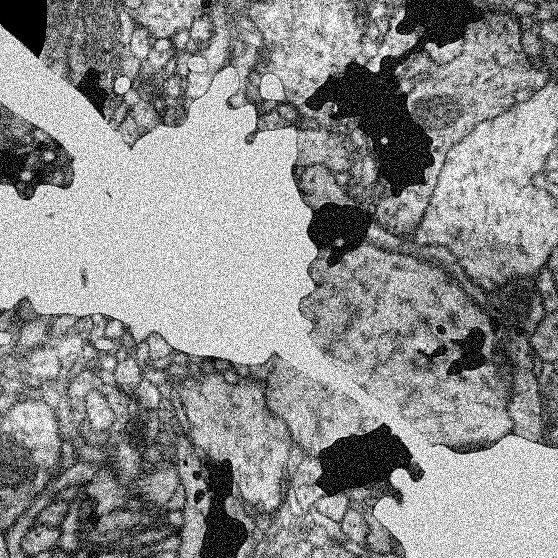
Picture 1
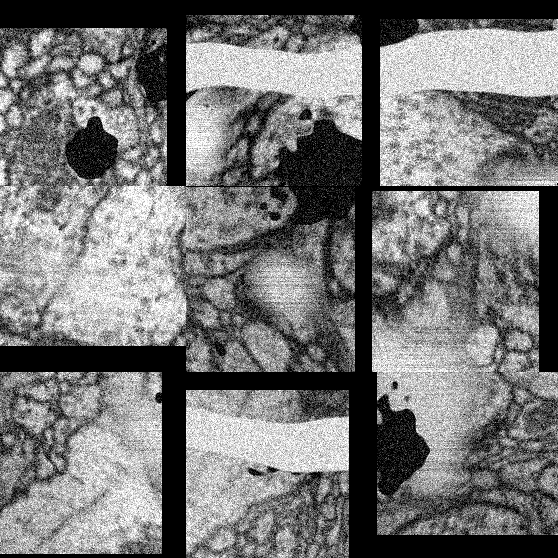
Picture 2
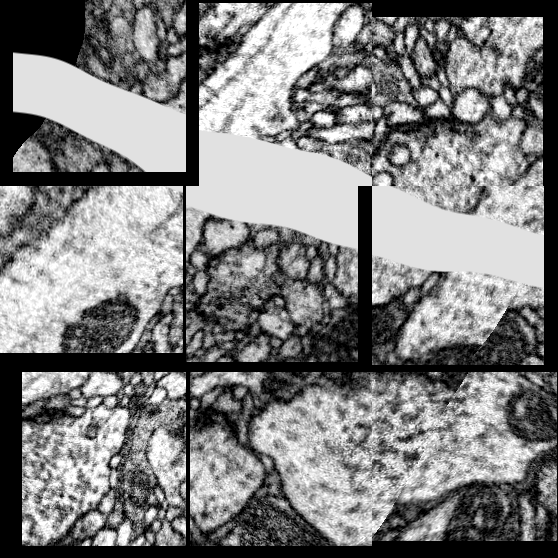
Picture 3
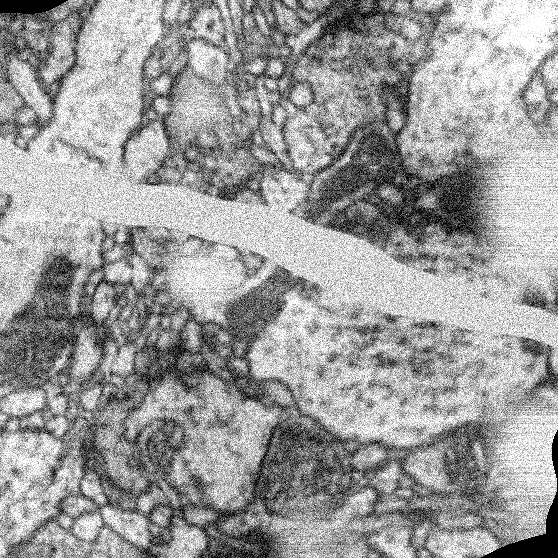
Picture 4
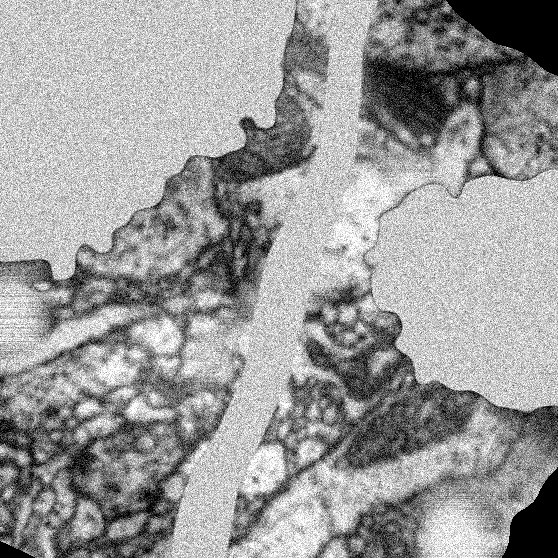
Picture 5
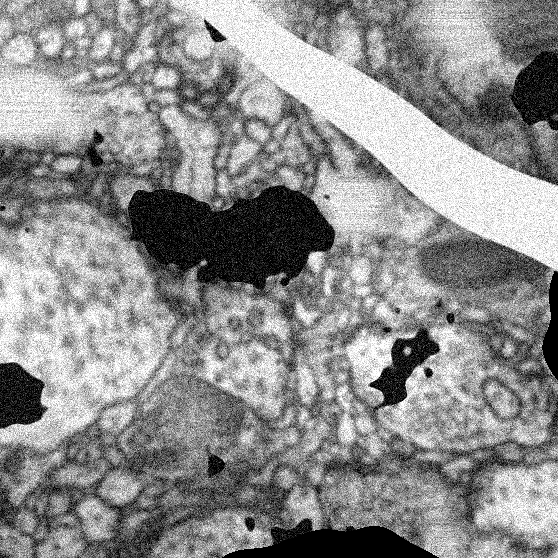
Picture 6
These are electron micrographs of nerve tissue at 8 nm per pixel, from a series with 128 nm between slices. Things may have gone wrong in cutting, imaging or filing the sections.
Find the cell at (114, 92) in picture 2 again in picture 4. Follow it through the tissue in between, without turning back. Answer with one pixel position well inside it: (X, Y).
(263, 154)

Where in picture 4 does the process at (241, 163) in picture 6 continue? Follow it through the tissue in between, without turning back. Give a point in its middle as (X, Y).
(142, 275)

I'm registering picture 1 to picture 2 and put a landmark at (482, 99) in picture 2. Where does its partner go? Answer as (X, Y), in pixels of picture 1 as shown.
(482, 281)

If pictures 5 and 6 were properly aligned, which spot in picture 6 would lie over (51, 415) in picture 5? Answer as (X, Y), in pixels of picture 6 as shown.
(125, 94)

